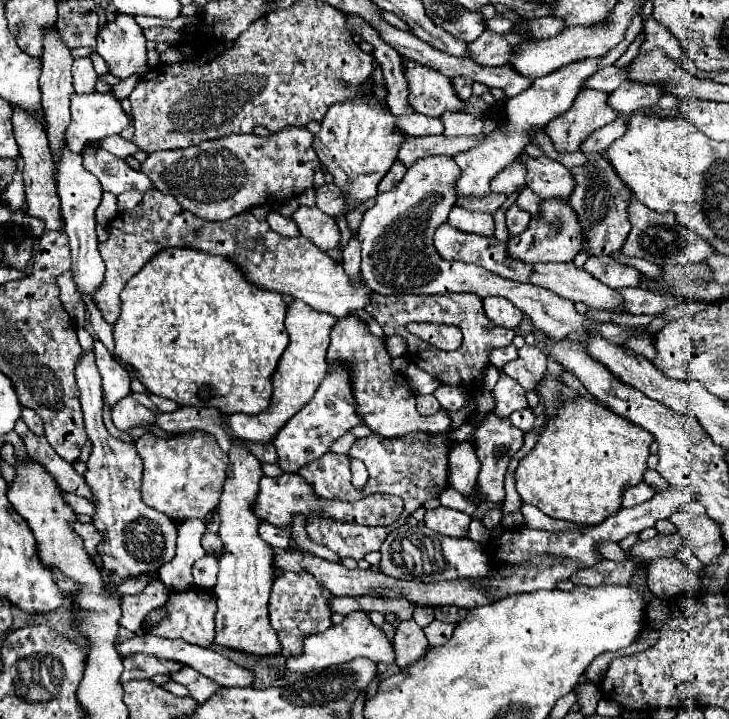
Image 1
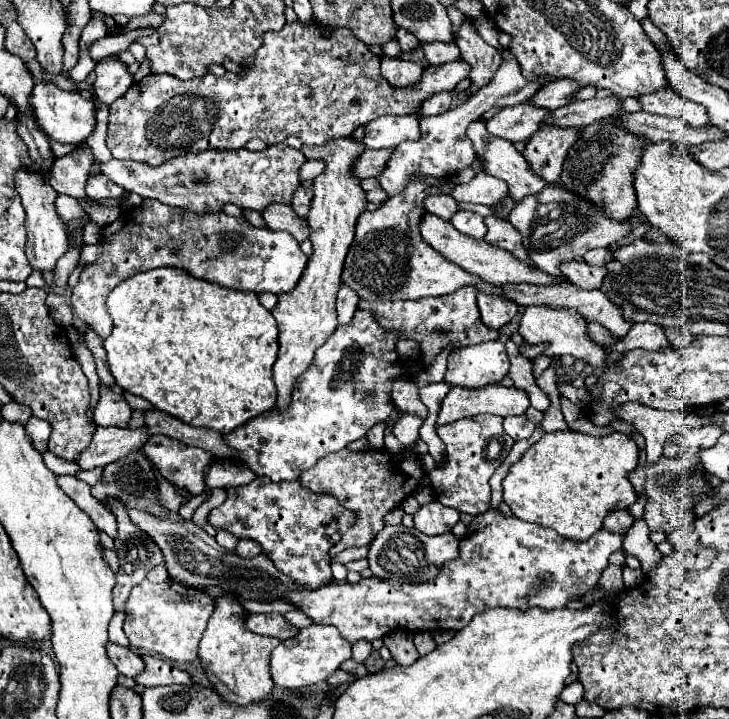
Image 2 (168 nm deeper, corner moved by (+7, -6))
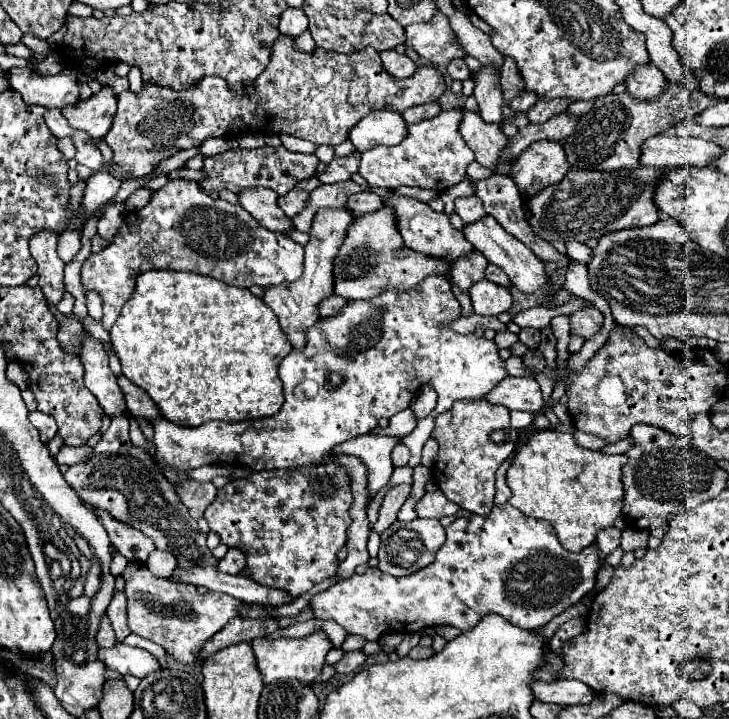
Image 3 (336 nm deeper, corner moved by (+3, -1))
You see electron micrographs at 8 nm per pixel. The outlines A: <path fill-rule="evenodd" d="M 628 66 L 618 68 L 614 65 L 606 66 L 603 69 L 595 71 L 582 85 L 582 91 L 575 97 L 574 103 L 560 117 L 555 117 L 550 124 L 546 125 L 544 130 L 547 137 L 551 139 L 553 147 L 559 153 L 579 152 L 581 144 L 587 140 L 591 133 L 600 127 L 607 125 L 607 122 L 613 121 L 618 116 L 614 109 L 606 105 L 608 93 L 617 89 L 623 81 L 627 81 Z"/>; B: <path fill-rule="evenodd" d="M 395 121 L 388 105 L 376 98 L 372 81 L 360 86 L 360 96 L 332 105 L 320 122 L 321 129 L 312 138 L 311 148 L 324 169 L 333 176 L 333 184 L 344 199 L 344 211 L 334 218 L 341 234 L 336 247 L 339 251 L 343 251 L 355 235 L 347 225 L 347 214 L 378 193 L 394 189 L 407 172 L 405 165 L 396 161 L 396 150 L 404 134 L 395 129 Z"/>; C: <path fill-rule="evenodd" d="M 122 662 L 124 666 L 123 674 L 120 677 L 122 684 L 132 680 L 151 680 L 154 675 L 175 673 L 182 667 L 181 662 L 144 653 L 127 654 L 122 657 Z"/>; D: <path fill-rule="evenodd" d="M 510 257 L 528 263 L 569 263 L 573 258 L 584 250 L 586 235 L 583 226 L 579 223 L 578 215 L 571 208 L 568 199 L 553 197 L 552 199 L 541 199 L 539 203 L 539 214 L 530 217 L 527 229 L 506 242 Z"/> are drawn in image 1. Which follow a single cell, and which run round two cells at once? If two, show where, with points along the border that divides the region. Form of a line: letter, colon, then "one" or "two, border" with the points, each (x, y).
A: two, border (582, 90), (591, 88), (594, 91), (602, 91), (607, 94)
B: two, border (395, 160), (378, 182), (376, 187), (378, 192)
C: one
D: one

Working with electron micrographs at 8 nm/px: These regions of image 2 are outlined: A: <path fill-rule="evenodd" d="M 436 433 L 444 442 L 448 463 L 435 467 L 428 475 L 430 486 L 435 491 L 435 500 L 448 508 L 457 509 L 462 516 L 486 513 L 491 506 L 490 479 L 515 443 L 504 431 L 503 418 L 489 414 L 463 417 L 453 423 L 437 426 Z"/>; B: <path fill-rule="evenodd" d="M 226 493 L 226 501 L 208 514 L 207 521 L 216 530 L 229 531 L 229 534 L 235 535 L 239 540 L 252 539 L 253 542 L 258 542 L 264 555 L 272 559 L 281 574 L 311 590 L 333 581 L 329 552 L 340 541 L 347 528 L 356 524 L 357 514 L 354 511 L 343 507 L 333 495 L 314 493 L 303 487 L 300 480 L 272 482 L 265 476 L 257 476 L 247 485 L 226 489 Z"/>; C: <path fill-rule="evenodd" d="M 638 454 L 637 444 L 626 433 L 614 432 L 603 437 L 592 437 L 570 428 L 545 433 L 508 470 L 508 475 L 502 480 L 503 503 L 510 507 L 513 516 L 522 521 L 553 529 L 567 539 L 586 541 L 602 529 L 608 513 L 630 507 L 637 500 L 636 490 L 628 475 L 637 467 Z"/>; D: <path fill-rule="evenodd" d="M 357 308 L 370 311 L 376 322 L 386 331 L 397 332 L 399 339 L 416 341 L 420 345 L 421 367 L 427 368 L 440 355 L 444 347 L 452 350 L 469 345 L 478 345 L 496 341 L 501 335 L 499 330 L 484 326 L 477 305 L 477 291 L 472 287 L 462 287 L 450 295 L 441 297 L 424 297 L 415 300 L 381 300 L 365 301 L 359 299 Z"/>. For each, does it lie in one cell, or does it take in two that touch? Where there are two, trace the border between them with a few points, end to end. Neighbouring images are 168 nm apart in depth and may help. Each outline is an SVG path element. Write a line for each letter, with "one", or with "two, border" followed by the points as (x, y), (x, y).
A: one
B: one
C: one
D: one

